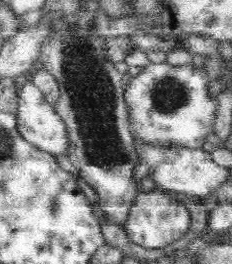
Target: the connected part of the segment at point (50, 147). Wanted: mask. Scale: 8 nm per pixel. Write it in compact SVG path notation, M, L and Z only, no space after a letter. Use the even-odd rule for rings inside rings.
M31 80L25 83L20 92L17 132L29 143L50 154L62 157L69 150L65 122Z

